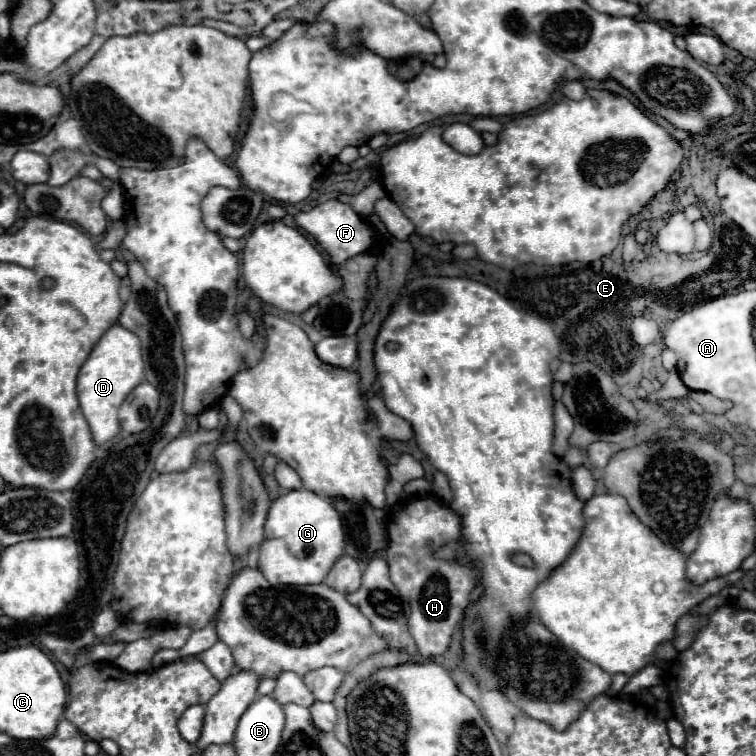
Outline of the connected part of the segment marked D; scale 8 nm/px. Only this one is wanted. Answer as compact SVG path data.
M115 324L95 344L77 378L77 396L81 412L89 422L95 444L103 444L119 432L119 406L139 382L143 382L143 358L139 338L135 338L135 334L131 334L129 330L123 330L123 326Z

